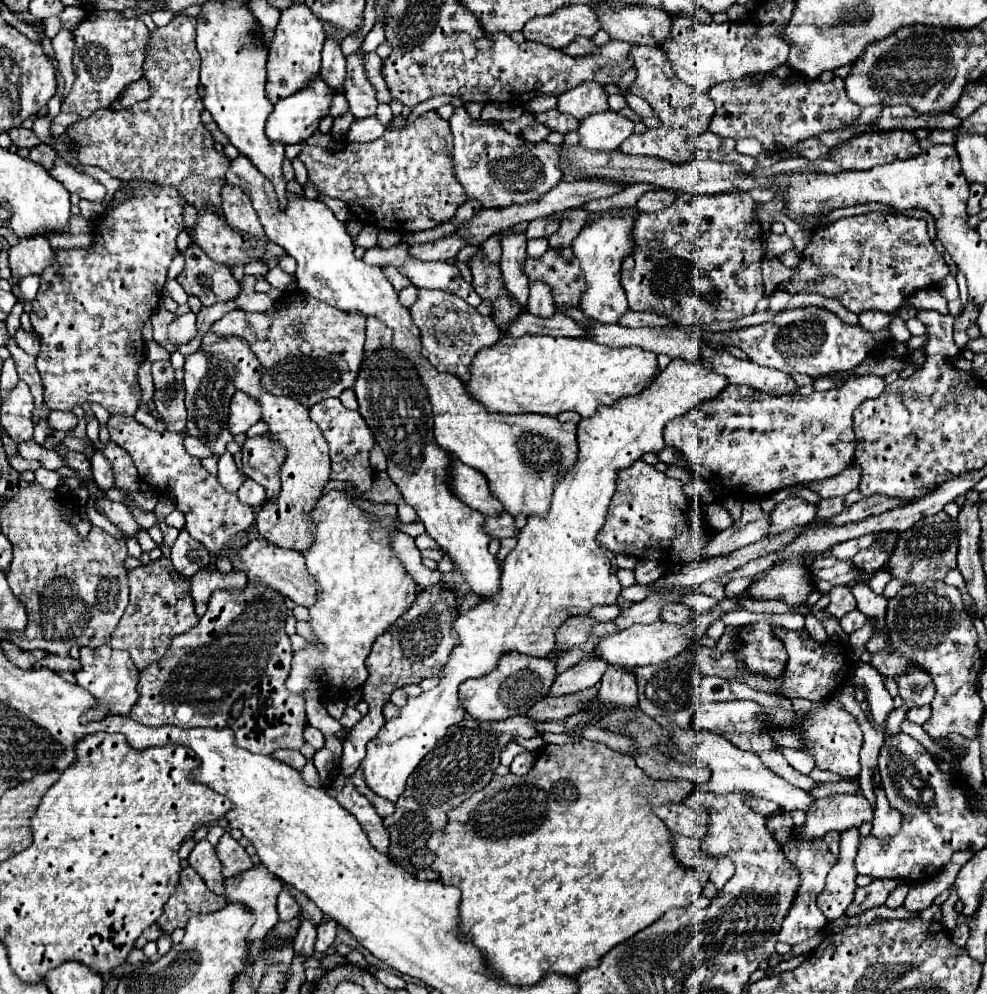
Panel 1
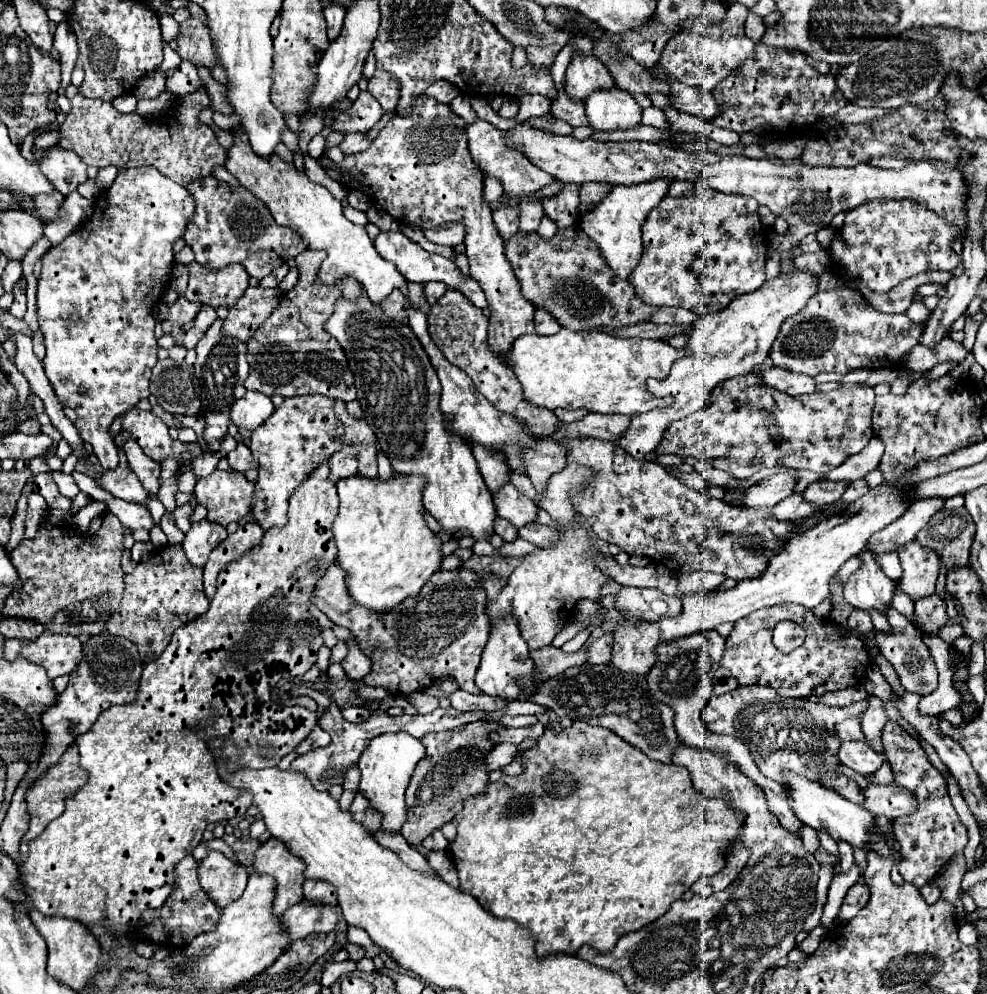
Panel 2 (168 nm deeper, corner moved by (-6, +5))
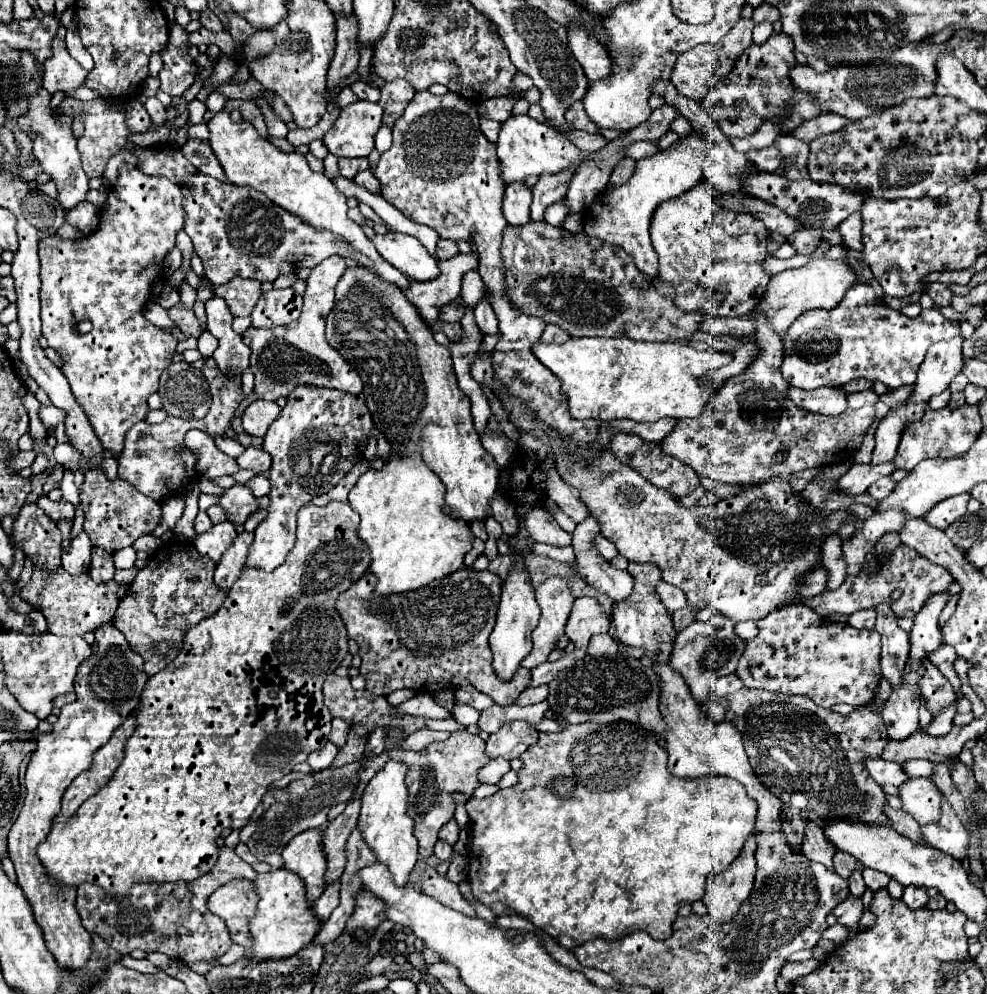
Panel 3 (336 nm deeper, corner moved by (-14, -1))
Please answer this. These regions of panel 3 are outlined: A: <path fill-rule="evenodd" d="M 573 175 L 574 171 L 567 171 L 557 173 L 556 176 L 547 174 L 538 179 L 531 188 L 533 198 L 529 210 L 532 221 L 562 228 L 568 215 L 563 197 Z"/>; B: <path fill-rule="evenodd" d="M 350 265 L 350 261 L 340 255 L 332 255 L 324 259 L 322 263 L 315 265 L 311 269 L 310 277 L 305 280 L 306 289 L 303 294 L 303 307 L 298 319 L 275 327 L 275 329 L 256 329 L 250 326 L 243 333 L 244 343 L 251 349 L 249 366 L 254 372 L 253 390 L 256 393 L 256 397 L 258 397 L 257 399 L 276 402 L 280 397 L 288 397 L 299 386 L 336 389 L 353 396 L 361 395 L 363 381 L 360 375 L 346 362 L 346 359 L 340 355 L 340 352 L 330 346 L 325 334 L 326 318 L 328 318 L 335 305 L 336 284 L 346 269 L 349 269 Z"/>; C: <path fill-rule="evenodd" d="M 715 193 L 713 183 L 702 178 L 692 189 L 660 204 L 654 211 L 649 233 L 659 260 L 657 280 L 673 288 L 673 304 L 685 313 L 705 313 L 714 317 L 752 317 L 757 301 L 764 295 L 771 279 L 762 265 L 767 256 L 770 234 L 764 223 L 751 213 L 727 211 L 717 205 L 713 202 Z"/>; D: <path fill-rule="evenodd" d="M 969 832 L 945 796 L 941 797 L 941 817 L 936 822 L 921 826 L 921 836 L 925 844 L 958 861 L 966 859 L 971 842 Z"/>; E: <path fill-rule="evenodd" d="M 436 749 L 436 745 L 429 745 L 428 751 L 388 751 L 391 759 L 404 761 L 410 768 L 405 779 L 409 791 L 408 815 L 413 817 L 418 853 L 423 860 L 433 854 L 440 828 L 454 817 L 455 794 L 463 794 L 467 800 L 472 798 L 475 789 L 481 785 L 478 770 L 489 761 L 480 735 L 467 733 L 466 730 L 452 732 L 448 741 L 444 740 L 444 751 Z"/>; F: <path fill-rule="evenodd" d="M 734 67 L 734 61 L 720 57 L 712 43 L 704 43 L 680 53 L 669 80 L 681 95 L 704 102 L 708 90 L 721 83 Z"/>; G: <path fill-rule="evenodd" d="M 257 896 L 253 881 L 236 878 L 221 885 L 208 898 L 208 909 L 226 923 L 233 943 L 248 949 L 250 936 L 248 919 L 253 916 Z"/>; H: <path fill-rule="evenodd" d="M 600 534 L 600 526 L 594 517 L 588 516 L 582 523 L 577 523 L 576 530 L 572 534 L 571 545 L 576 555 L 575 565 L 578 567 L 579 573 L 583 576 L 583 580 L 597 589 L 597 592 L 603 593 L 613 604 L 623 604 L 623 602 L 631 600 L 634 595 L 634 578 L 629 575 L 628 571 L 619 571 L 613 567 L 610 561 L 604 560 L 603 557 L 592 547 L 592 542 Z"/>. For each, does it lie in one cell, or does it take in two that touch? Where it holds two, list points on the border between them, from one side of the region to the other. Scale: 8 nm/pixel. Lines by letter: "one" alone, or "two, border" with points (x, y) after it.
A: two, border (562, 200), (556, 201), (543, 213), (544, 221)
B: one
C: one
D: one
E: one
F: one
G: one
H: one

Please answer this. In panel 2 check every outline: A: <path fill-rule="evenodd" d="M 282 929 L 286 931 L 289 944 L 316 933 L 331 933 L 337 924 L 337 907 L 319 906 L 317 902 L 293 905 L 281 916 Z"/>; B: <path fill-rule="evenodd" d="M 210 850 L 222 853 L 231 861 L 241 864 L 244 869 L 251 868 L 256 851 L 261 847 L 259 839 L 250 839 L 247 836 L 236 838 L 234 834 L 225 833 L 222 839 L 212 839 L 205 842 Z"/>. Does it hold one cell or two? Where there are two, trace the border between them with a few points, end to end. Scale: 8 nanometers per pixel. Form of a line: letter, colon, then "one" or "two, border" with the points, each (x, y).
A: one
B: two, border (222, 838), (233, 850), (240, 863)

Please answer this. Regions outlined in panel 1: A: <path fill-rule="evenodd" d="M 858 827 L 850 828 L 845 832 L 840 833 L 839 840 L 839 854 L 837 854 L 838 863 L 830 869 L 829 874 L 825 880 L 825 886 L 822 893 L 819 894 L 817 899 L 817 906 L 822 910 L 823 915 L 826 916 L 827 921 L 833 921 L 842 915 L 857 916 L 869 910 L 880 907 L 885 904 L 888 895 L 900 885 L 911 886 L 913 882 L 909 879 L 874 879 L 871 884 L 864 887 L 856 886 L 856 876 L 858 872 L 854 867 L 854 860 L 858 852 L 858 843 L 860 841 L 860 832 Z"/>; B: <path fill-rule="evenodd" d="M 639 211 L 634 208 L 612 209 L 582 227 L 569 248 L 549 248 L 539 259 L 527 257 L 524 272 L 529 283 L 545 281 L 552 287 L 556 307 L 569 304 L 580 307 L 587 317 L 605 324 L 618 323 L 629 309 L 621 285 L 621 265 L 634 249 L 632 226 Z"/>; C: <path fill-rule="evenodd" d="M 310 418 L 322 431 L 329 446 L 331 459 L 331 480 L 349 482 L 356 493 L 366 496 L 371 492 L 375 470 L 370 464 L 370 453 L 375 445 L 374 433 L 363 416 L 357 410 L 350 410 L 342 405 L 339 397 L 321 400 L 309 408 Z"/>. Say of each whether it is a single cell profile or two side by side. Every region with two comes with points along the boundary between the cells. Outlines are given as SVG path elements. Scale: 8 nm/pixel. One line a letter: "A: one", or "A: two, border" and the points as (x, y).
A: two, border (856, 886), (853, 899), (845, 913)
B: two, border (572, 247), (572, 253), (584, 278), (584, 287), (578, 298), (579, 306)
C: one

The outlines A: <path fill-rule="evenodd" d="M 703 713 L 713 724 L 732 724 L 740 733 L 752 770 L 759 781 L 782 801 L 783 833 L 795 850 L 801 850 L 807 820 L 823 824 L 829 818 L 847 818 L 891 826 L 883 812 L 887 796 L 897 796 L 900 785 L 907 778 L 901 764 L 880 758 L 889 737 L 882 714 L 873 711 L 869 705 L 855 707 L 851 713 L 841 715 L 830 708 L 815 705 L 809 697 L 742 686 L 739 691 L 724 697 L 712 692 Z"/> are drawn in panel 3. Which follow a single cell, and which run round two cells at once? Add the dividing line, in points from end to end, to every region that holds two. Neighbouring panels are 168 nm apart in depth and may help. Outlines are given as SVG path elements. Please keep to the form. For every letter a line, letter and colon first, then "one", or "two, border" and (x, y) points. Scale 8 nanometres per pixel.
A: two, border (879, 757), (867, 757), (862, 763), (869, 776), (887, 795)

